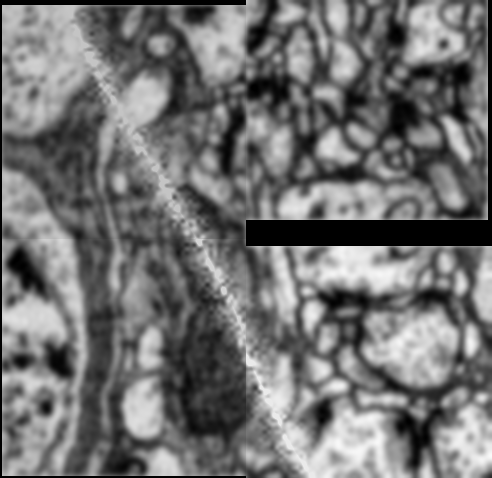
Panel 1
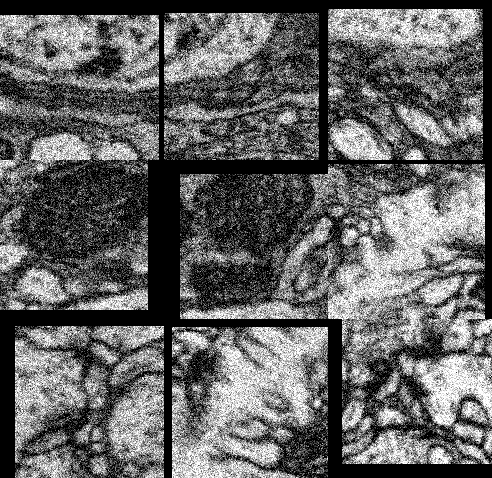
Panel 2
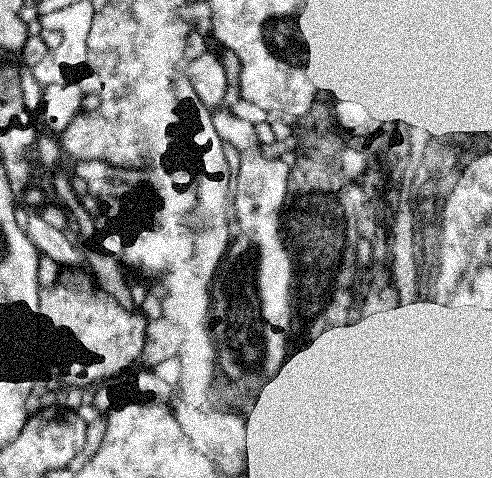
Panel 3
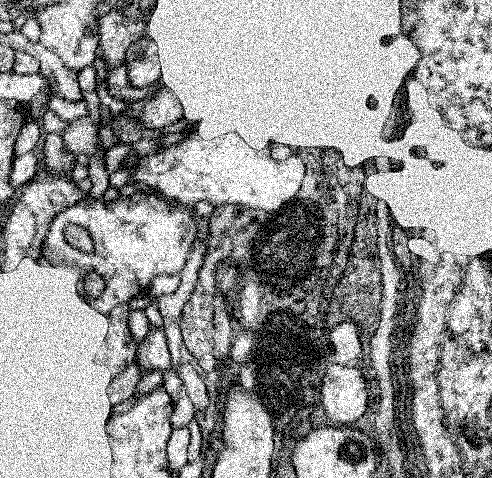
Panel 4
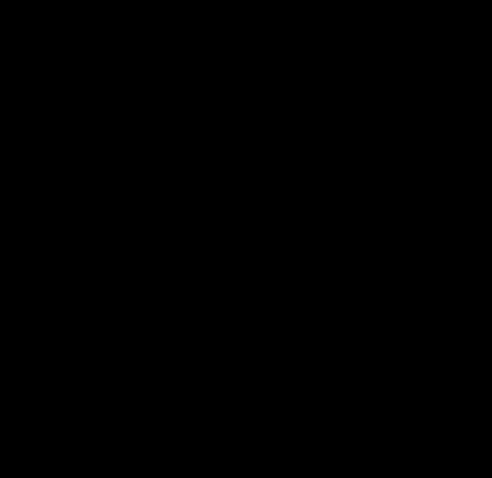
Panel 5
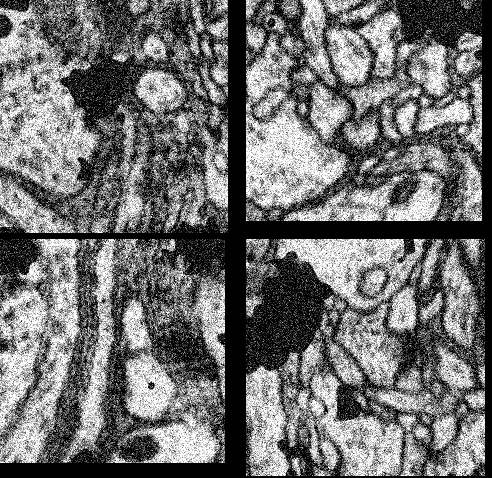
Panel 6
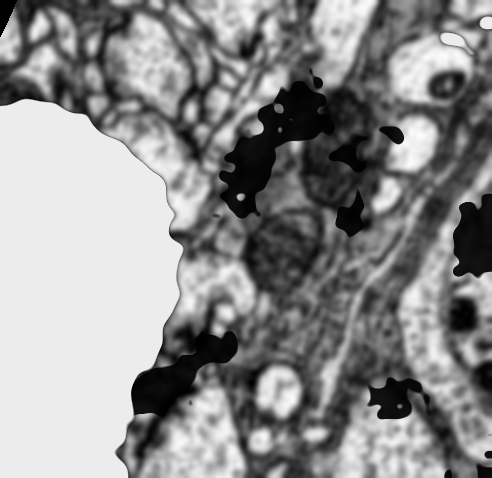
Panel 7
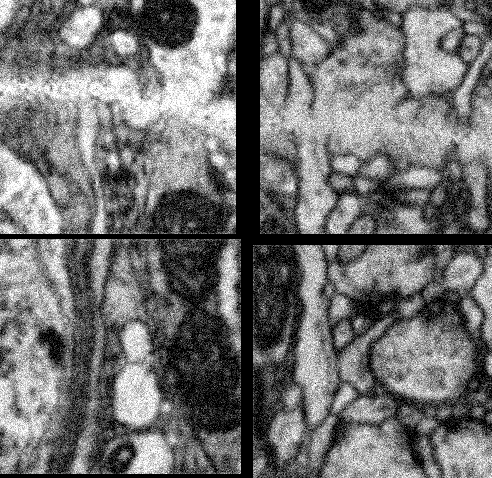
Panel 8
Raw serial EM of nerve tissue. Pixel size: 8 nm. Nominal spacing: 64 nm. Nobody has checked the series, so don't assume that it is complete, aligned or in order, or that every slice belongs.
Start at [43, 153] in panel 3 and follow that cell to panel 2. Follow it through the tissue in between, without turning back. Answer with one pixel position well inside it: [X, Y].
[384, 417]

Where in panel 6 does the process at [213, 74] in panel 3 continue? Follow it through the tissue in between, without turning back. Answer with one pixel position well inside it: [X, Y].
[329, 111]

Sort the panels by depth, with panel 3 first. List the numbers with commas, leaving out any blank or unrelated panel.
3, 8, 2, 1, 7, 4, 6

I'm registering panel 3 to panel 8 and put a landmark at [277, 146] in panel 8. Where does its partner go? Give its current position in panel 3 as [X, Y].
[244, 160]

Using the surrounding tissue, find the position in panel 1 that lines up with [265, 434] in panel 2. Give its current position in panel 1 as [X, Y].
[442, 253]

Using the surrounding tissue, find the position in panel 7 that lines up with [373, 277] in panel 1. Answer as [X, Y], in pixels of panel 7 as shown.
[151, 148]

